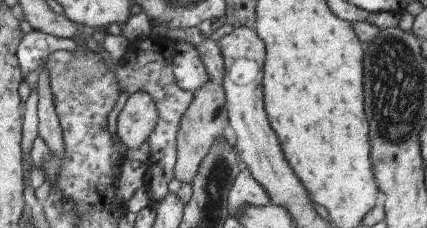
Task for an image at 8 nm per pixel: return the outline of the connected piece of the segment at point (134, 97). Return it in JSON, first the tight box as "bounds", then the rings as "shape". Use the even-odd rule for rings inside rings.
{"bounds":[116,94,157,148],"shape":[[[129,94],[116,118],[116,136],[128,147],[138,148],[155,127],[157,110],[150,94]]]}

